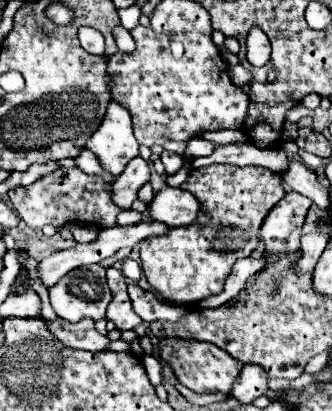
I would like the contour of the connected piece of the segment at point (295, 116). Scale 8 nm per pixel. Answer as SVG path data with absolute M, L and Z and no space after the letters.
M296 104L296 106L288 112L286 120L288 120L288 122L298 122L298 120L304 118L304 116L314 116L314 110L308 110L308 108L304 108L302 104Z

